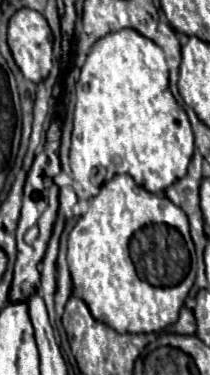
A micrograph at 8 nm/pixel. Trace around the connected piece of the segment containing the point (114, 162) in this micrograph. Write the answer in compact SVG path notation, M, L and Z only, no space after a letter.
M132 28L110 32L100 38L82 66L80 82L76 86L76 110L74 110L74 132L70 148L70 168L74 176L74 192L78 198L88 200L98 194L102 182L116 172L130 174L138 186L148 192L162 192L172 182L186 174L188 162L194 154L194 136L186 112L176 104L168 88L168 66L162 48L152 40L144 38Z

